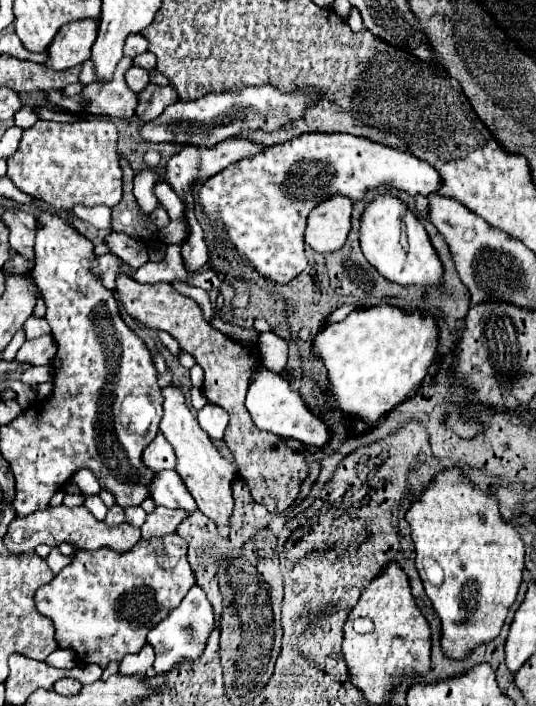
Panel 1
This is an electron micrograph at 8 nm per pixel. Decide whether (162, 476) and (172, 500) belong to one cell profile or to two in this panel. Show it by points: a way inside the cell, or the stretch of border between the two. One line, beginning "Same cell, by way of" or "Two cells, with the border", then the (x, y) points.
Same cell, by way of (166, 496)

